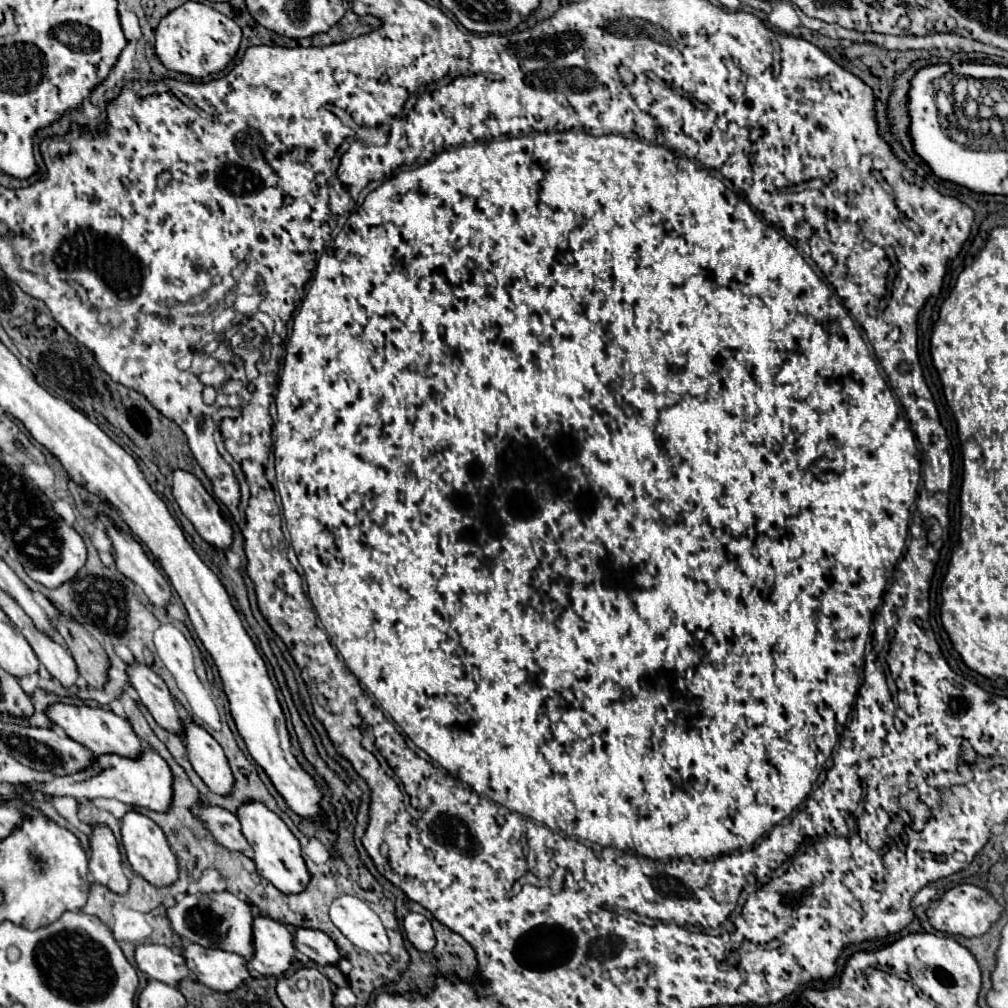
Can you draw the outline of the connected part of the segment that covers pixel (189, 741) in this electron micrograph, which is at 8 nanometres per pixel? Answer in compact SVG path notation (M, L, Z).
M183 722L183 740L193 770L215 794L229 794L233 776L219 742L197 722Z

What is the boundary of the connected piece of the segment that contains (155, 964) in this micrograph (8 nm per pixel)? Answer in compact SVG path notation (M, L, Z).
M159 944L137 946L135 962L141 972L145 972L149 978L159 980L167 986L177 986L177 982L189 974L187 966L183 964L183 956Z

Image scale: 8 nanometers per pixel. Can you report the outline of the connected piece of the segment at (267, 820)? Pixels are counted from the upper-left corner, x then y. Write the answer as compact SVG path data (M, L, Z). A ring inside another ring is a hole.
M259 800L243 802L237 810L237 818L241 822L243 836L251 844L253 860L255 860L255 866L257 866L259 874L263 878L267 878L271 884L275 884L281 892L287 892L287 894L301 892L307 886L311 876L309 876L307 866L303 862L299 840L289 830L289 826L275 812L271 812L265 804L261 804Z

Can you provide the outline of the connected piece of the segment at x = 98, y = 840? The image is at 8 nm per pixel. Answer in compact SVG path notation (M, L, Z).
M91 824L89 834L89 870L95 882L105 884L113 892L127 890L127 876L121 866L121 854L117 848L117 840L109 826Z

